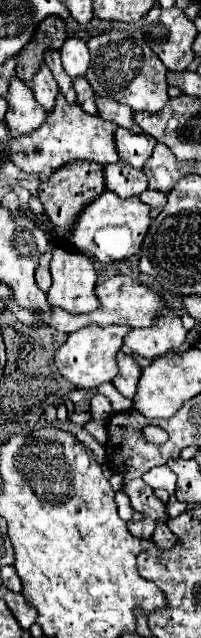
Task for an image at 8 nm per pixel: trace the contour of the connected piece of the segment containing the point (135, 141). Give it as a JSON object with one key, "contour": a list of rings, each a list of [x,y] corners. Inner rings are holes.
{"contour":[[[123,127],[115,131],[115,145],[117,145],[119,157],[137,169],[143,169],[143,165],[153,153],[155,143],[157,141],[147,133],[131,133]]]}

